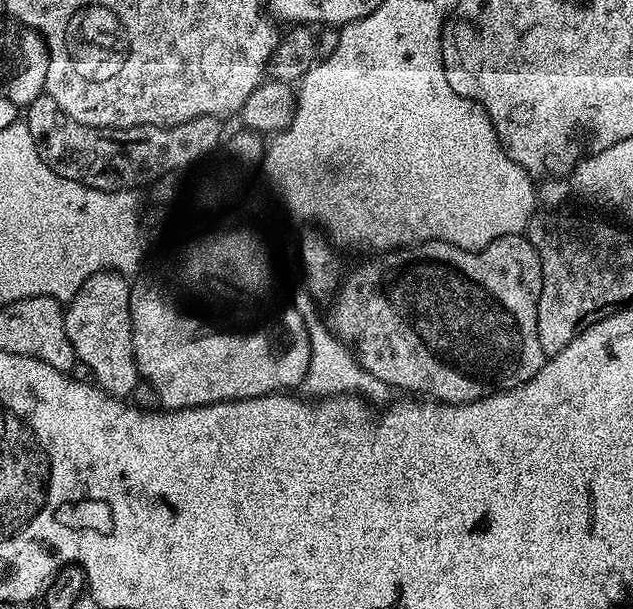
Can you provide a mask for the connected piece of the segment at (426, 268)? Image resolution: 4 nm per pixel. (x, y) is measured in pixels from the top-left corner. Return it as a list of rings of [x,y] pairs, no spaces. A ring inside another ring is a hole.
[[[514,235],[495,239],[485,249],[476,251],[460,249],[446,241],[422,241],[396,251],[377,255],[374,261],[358,267],[354,273],[345,277],[345,282],[337,289],[337,298],[333,301],[333,310],[329,313],[328,324],[332,332],[341,340],[342,345],[353,350],[357,362],[366,373],[375,375],[390,390],[406,389],[406,394],[420,395],[437,403],[447,405],[468,405],[470,401],[478,401],[481,397],[490,397],[502,389],[513,389],[517,385],[527,383],[545,366],[547,360],[543,347],[539,347],[537,334],[537,308],[539,295],[543,287],[543,267],[539,263],[539,255],[529,242],[528,236]]]

